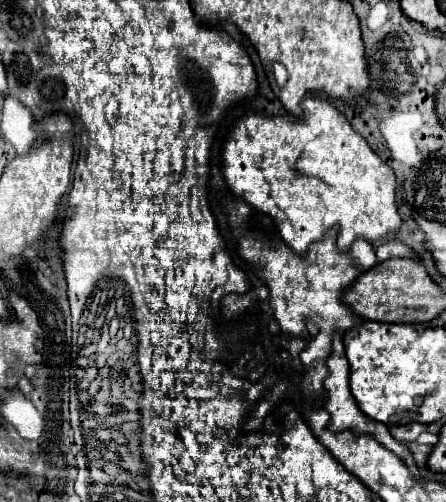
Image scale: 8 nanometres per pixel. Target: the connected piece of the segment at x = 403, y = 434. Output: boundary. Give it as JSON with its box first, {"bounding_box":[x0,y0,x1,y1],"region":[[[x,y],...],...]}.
{"bounding_box":[390,423,428,443],"region":[[[408,423],[408,425],[400,425],[400,427],[390,427],[392,437],[398,439],[400,443],[416,441],[416,437],[424,431],[428,431],[428,425],[424,425],[424,423]]]}

